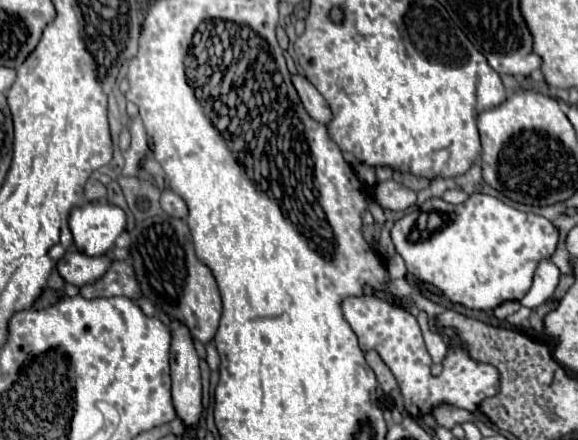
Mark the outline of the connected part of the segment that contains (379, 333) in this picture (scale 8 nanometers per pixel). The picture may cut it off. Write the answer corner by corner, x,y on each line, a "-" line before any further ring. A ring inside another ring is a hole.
349,296
341,302
341,310
351,330
359,338
359,348
363,352
375,350
397,378
405,400
405,410
411,416
427,414
443,402
475,412
485,398
491,398
499,392
499,370
491,364
473,360
469,350
457,342
451,342
447,350
447,356
443,360
443,372
439,376
431,376
431,358
425,350
417,318
405,308
395,306
387,300
379,300
377,296

